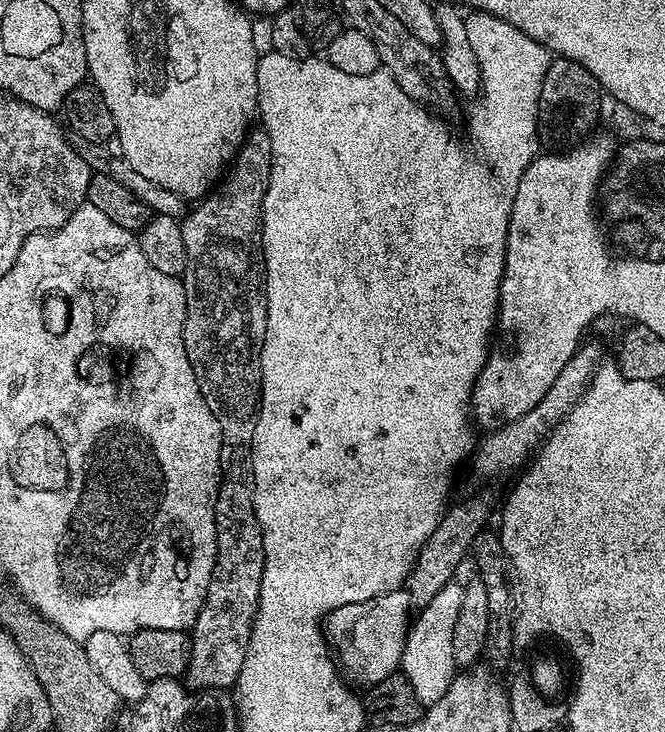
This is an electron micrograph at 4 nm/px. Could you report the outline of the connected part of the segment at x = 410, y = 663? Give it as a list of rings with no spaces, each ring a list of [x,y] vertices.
[[[453,582],[446,585],[428,604],[419,609],[414,623],[408,629],[408,641],[404,644],[402,673],[409,680],[424,706],[438,702],[438,698],[448,696],[452,675],[458,672],[454,658],[454,624],[458,622],[458,610],[462,610],[464,588]]]

